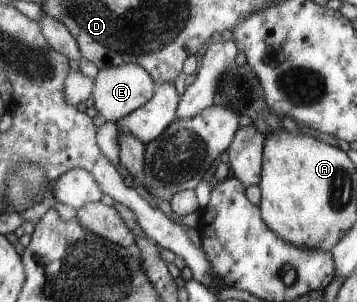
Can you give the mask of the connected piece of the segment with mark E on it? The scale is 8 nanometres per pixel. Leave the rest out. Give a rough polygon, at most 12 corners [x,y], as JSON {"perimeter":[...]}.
{"perimeter":[[129,63],[98,71],[95,109],[107,122],[151,101],[156,80]]}

